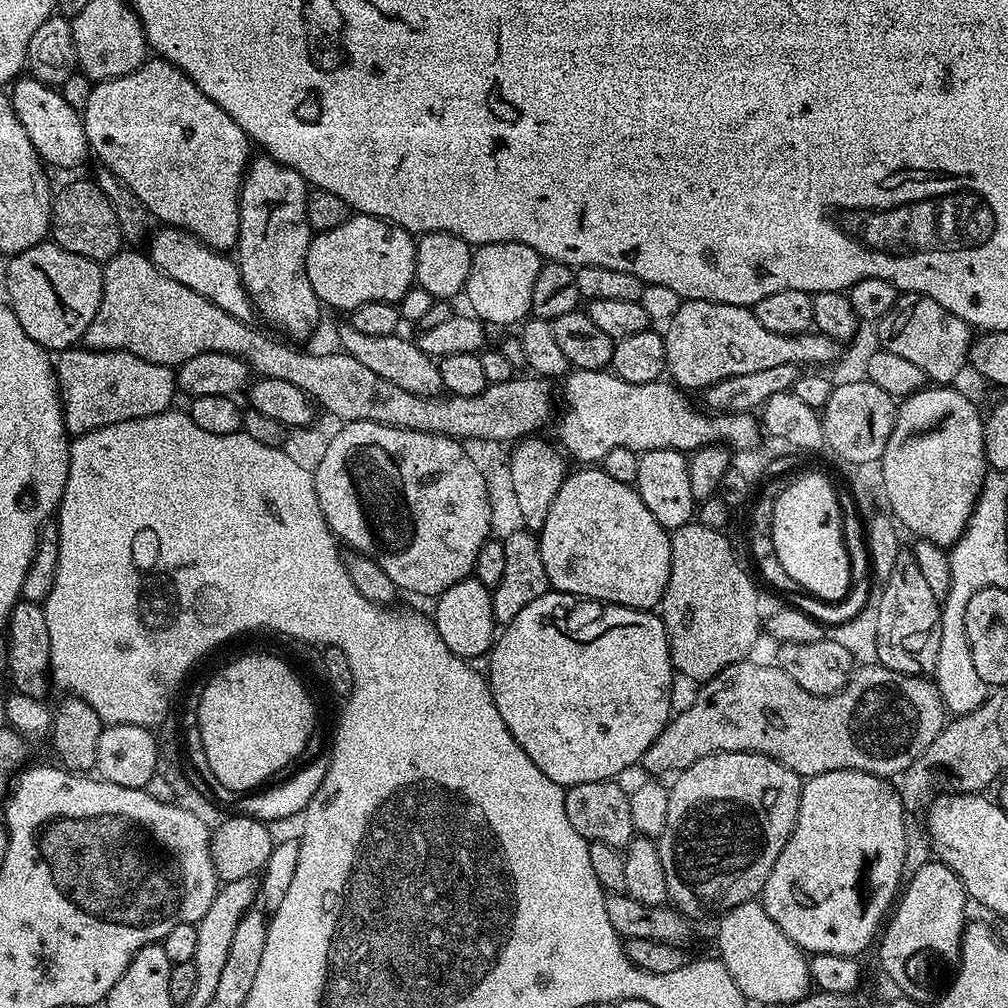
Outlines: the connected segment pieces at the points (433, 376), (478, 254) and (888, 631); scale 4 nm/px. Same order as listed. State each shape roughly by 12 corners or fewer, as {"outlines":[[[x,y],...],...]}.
{"outlines":[[[344,326],[339,347],[419,396],[443,391],[440,367],[404,334]],[[518,242],[472,253],[471,315],[529,319],[542,257]],[[911,551],[879,589],[877,661],[935,673],[941,601]]]}

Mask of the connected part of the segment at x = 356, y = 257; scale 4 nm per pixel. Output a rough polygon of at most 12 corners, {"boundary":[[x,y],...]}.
{"boundary":[[352,214],[313,235],[306,274],[321,305],[396,304],[416,240]]}

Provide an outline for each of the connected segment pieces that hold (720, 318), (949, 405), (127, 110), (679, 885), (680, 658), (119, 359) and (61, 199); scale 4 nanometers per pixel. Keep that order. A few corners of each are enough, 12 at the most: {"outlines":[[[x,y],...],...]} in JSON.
{"outlines":[[[686,300],[663,329],[666,372],[703,390],[841,345],[774,334],[751,307]],[[956,386],[903,397],[880,457],[891,515],[948,550],[989,466]],[[169,60],[93,83],[89,149],[227,253],[250,141]],[[757,752],[675,773],[658,837],[671,907],[756,900],[802,777]],[[671,533],[658,615],[672,667],[712,680],[749,655],[760,596],[725,533]],[[73,346],[55,357],[73,437],[162,414],[173,369]],[[95,179],[52,197],[51,239],[107,262],[122,248],[118,218]]]}

